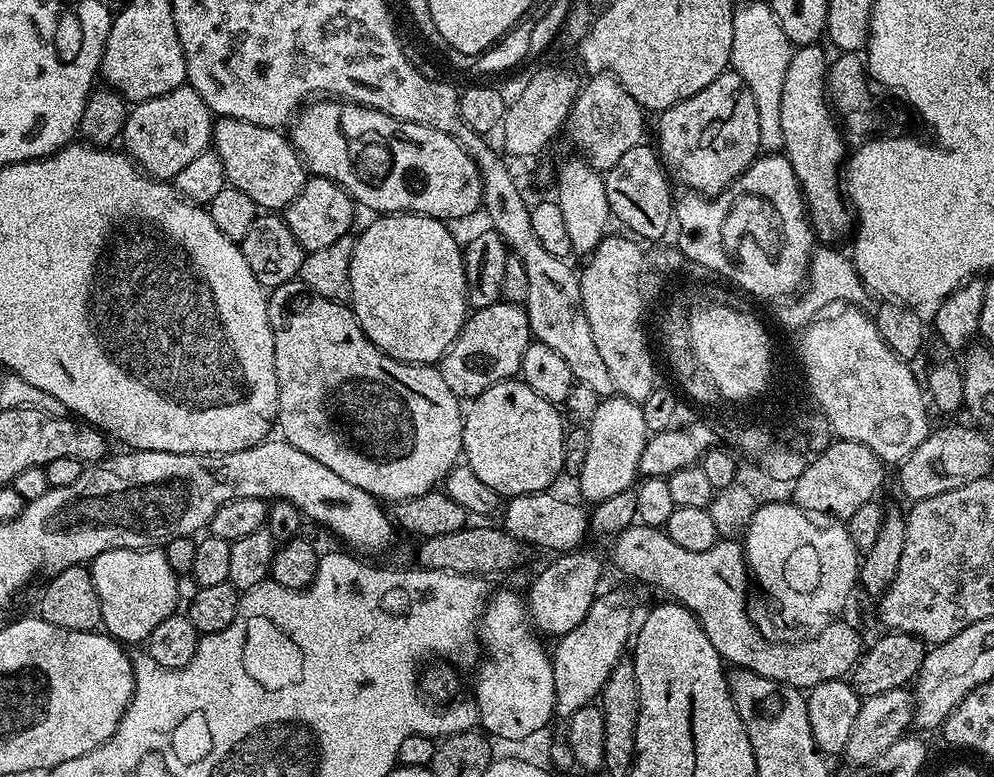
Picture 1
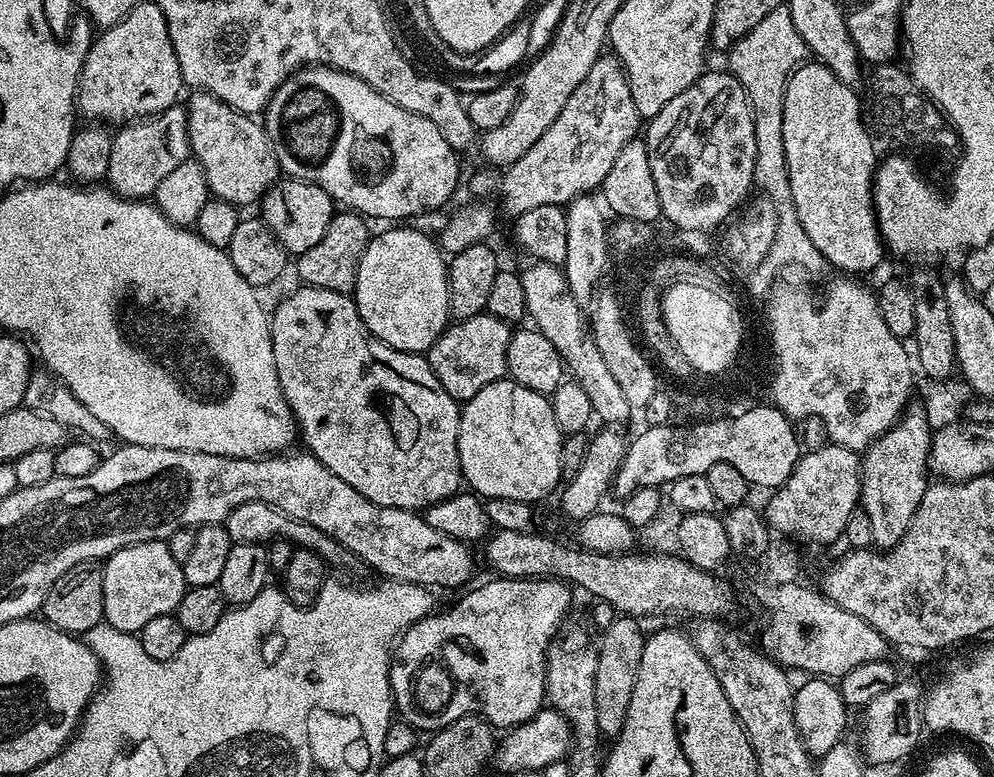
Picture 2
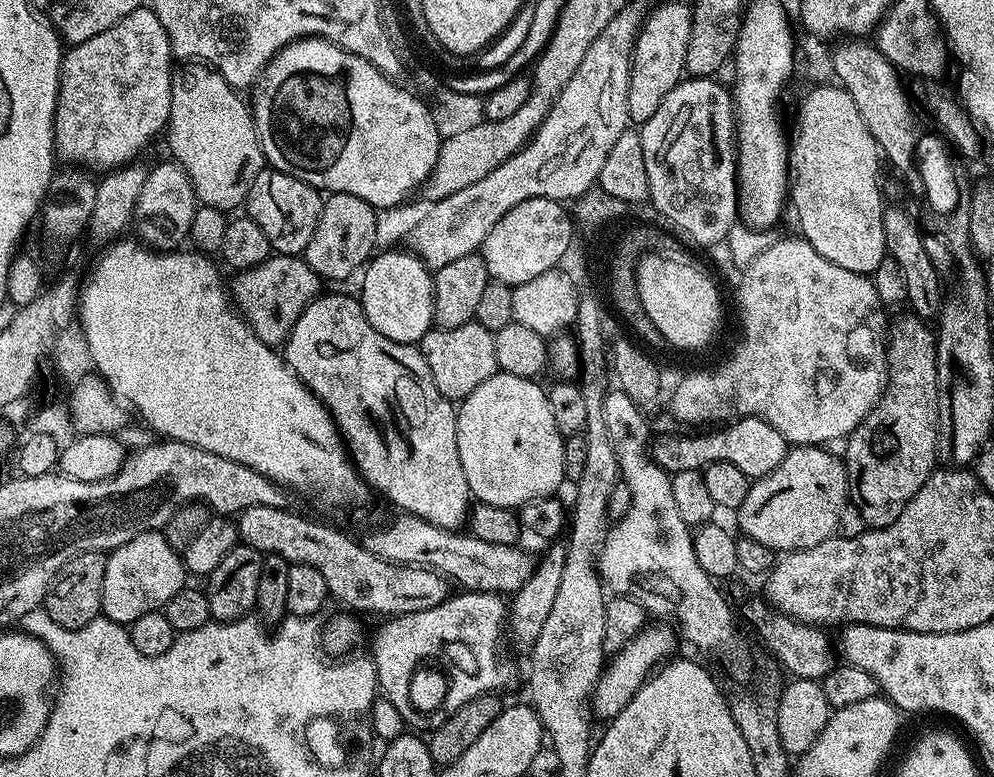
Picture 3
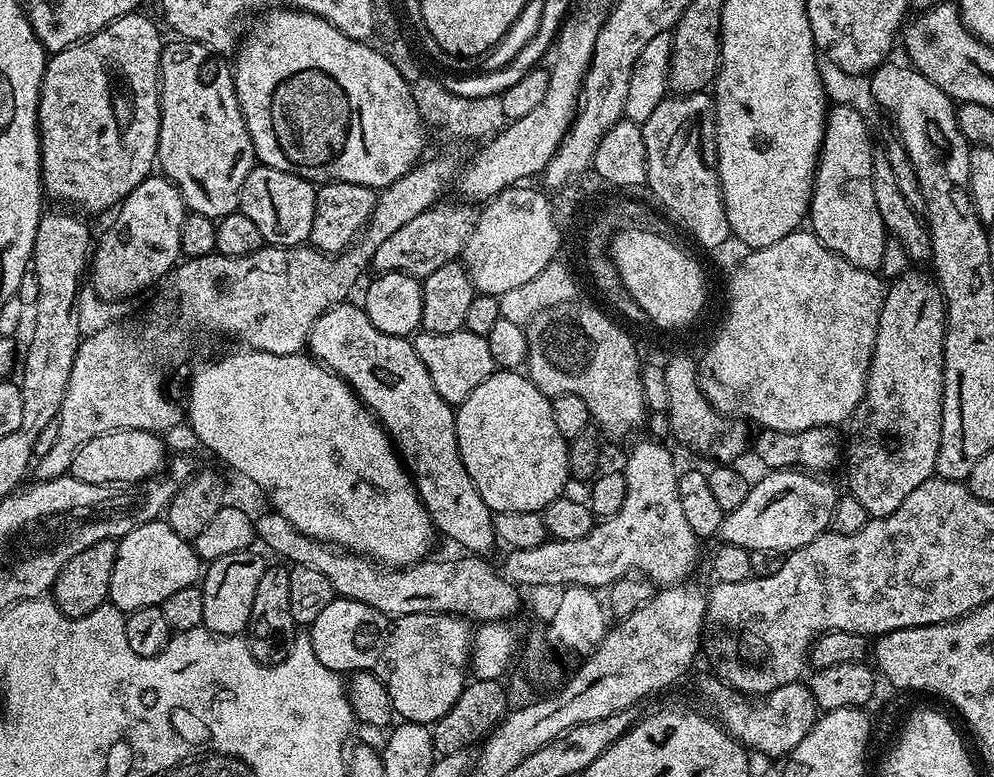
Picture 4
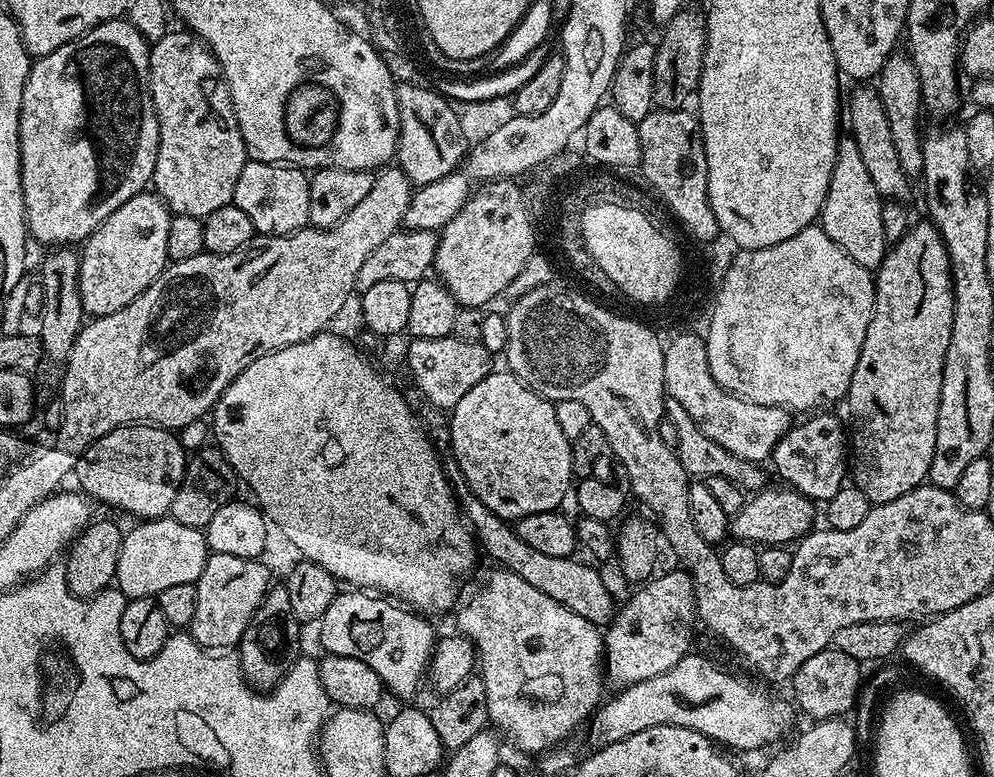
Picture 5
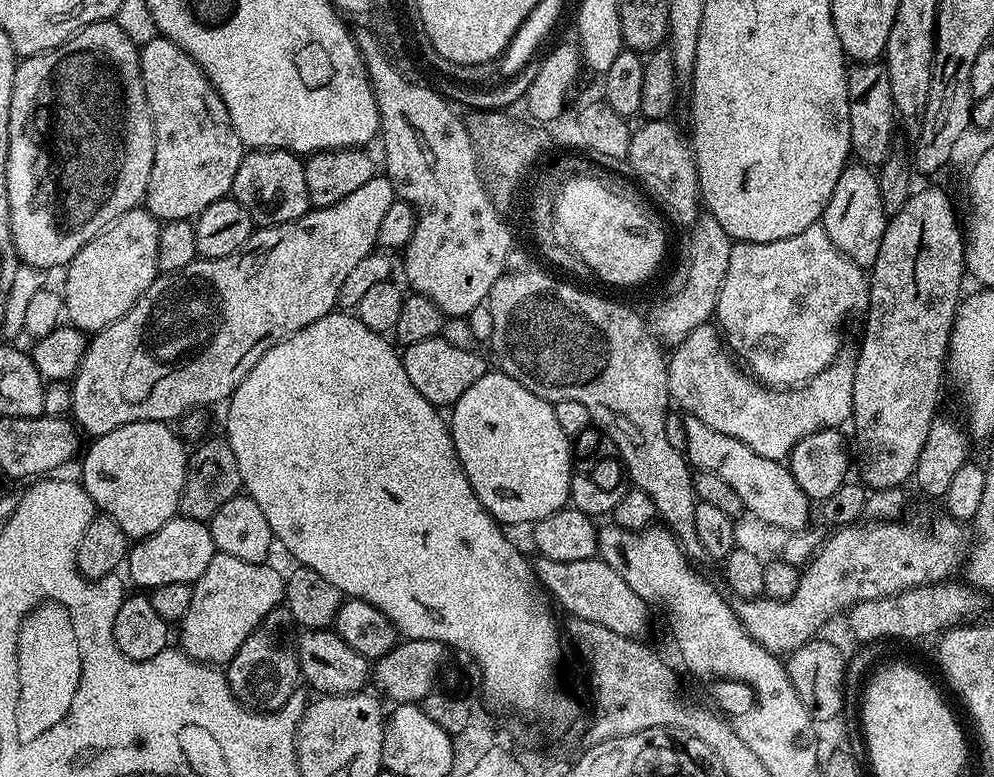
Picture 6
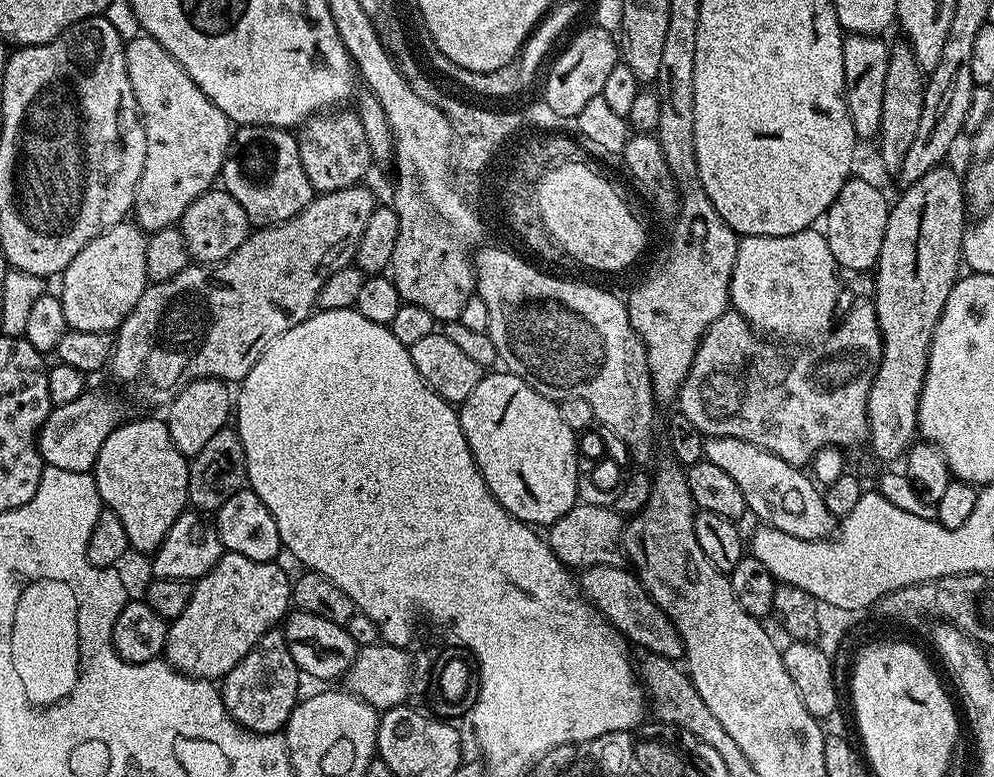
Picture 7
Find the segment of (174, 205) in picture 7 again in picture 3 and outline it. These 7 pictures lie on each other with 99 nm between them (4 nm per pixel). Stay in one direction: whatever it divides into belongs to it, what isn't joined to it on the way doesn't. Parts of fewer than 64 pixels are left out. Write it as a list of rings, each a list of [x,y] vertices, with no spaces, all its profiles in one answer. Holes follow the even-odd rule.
[[[184,62],[175,69],[170,94],[170,114],[168,115],[168,148],[171,159],[181,164],[190,178],[200,204],[211,208],[231,210],[245,203],[248,191],[266,166],[264,151],[252,121],[252,110],[247,99],[244,100],[237,89],[231,88],[215,68],[203,62]]]

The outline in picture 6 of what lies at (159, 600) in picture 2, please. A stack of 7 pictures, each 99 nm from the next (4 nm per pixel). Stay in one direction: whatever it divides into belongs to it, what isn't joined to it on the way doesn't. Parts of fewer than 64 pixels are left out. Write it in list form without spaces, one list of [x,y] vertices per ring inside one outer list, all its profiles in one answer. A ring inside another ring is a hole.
[[[177,514],[173,520],[166,522],[162,530],[135,541],[129,547],[126,557],[127,579],[137,584],[137,589],[151,590],[158,586],[167,586],[170,582],[195,584],[196,579],[210,566],[210,558],[216,555],[214,538],[207,523],[203,520],[191,520]]]

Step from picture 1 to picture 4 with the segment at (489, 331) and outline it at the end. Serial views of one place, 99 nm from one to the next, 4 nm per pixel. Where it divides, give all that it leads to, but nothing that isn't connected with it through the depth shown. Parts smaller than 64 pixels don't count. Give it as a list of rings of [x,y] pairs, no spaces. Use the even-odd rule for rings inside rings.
[[[420,330],[411,337],[411,342],[418,358],[422,358],[422,366],[426,366],[426,374],[430,374],[430,382],[434,382],[434,390],[453,406],[466,402],[466,398],[470,398],[470,394],[474,394],[474,390],[497,371],[486,336],[467,330],[454,334],[430,334]]]

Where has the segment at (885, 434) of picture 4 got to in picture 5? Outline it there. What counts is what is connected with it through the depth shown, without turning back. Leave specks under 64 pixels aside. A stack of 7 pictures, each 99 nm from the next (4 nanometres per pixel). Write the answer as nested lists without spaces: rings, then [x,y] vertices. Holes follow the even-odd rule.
[[[931,222],[913,223],[899,242],[891,245],[884,253],[884,260],[875,269],[876,301],[874,314],[870,318],[870,326],[866,330],[866,342],[862,342],[862,354],[858,354],[858,366],[854,366],[854,378],[850,378],[850,386],[846,397],[848,412],[852,415],[850,422],[850,480],[871,504],[885,504],[902,498],[910,490],[920,487],[928,478],[930,462],[934,458],[934,442],[938,434],[939,396],[942,394],[942,370],[946,362],[946,350],[950,350],[950,330],[954,326],[954,290],[952,289],[952,270],[950,258],[946,254],[946,246],[942,242],[940,232]]]

